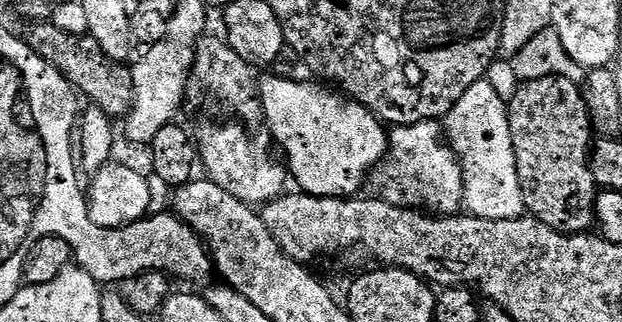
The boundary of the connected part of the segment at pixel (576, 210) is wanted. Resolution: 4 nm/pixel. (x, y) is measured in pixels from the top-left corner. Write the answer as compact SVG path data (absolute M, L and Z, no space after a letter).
M561 77L533 79L518 87L509 97L507 114L527 213L559 233L586 234L595 225L597 186L591 174L593 130L582 88Z

